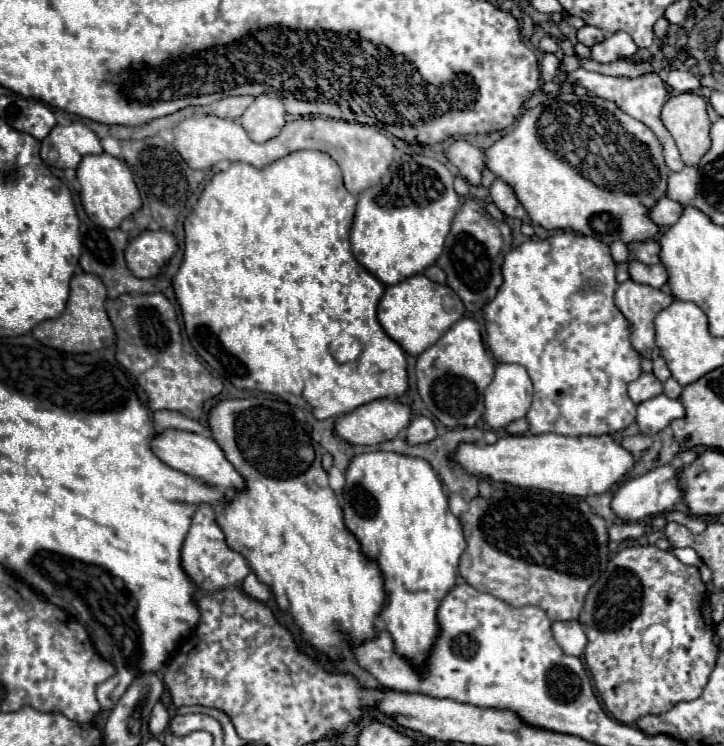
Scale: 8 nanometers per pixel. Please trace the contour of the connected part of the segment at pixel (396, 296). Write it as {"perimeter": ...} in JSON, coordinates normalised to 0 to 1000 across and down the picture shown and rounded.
{"perimeter":[[[570,369],[557,379],[532,385],[532,393],[521,409],[521,428],[526,438],[565,476],[581,476],[640,422],[642,412],[628,390],[623,390],[617,382],[606,382],[590,374],[587,369]]]}

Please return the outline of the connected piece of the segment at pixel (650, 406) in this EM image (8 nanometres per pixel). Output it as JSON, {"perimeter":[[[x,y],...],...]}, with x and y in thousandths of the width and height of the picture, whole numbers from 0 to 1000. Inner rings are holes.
{"perimeter":[[[907,529],[905,535],[894,535],[894,540],[880,543],[880,570],[883,578],[894,583],[910,580],[930,562],[941,562],[943,556],[943,543],[935,535],[921,535],[921,529]]]}

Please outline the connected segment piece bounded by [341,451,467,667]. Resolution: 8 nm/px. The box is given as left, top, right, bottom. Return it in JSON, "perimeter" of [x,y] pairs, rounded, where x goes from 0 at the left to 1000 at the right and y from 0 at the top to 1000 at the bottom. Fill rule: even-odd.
{"perimeter":[[[515,605],[490,610],[485,615],[477,634],[477,653],[471,666],[479,709],[496,723],[501,741],[510,749],[521,752],[521,757],[529,765],[535,803],[523,827],[546,857],[546,873],[562,881],[573,894],[581,894],[606,846],[601,830],[604,811],[612,806],[617,792],[626,790],[634,747],[645,733],[637,701],[620,685],[612,647],[606,645],[604,634],[587,615],[537,605]]]}

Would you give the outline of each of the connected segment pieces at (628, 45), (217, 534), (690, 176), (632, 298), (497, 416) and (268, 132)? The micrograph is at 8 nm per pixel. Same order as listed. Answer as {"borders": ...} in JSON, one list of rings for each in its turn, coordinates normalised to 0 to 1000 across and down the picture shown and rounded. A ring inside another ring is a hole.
{"borders":[[[[860,42],[844,44],[833,55],[822,58],[822,63],[816,63],[816,76],[827,84],[847,84],[855,79],[869,79],[877,71],[880,71],[880,60]]],[[[278,677],[269,685],[250,747],[253,747],[253,763],[278,792],[297,792],[302,787],[327,787],[347,765],[338,749],[314,731],[311,717],[297,698],[297,682],[289,677]]],[[[946,224],[938,232],[924,232],[921,240],[921,264],[941,272],[952,275],[957,272],[963,261],[963,224]]],[[[866,374],[852,385],[849,393],[849,409],[855,417],[872,430],[874,446],[872,446],[872,460],[885,479],[894,481],[907,481],[910,479],[910,465],[905,462],[905,441],[902,441],[902,428],[905,422],[924,412],[930,406],[930,398],[913,387],[896,385],[877,379]]],[[[689,487],[684,495],[681,511],[673,516],[670,524],[670,564],[678,575],[692,575],[703,570],[706,564],[722,562],[725,554],[733,546],[733,532],[736,532],[736,516],[728,503],[728,497],[711,487]]],[[[358,127],[349,141],[333,154],[333,168],[355,192],[366,192],[385,181],[394,168],[394,143],[388,133]]]]}

